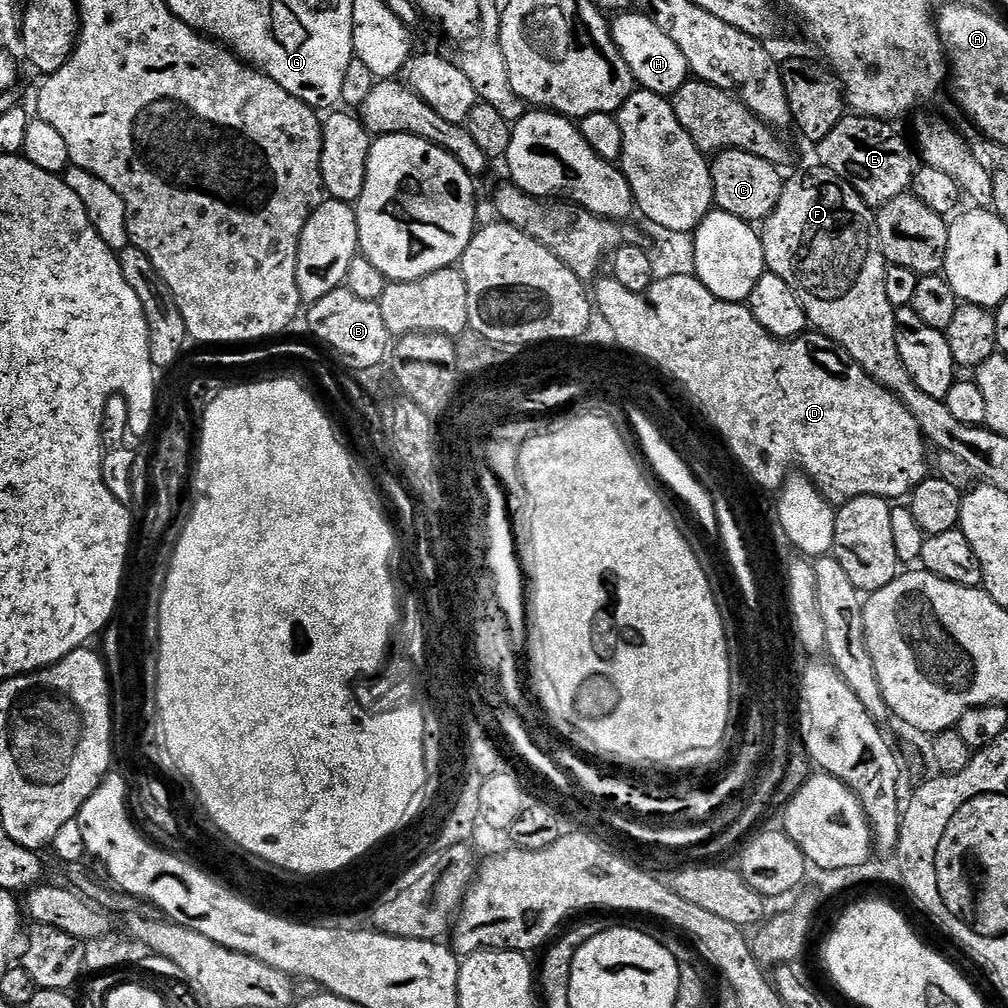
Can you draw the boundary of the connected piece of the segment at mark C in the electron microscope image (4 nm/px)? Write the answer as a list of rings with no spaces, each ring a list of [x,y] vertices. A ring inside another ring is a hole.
[[[725,148],[723,152],[715,153],[711,170],[715,207],[719,211],[749,222],[763,222],[779,208],[786,180],[780,177],[781,169],[769,160],[758,158],[746,150]]]

